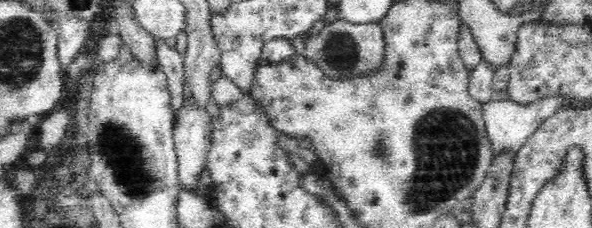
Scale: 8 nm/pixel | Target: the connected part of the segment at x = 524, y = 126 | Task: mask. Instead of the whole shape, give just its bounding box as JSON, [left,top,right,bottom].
[482,97,568,154]

